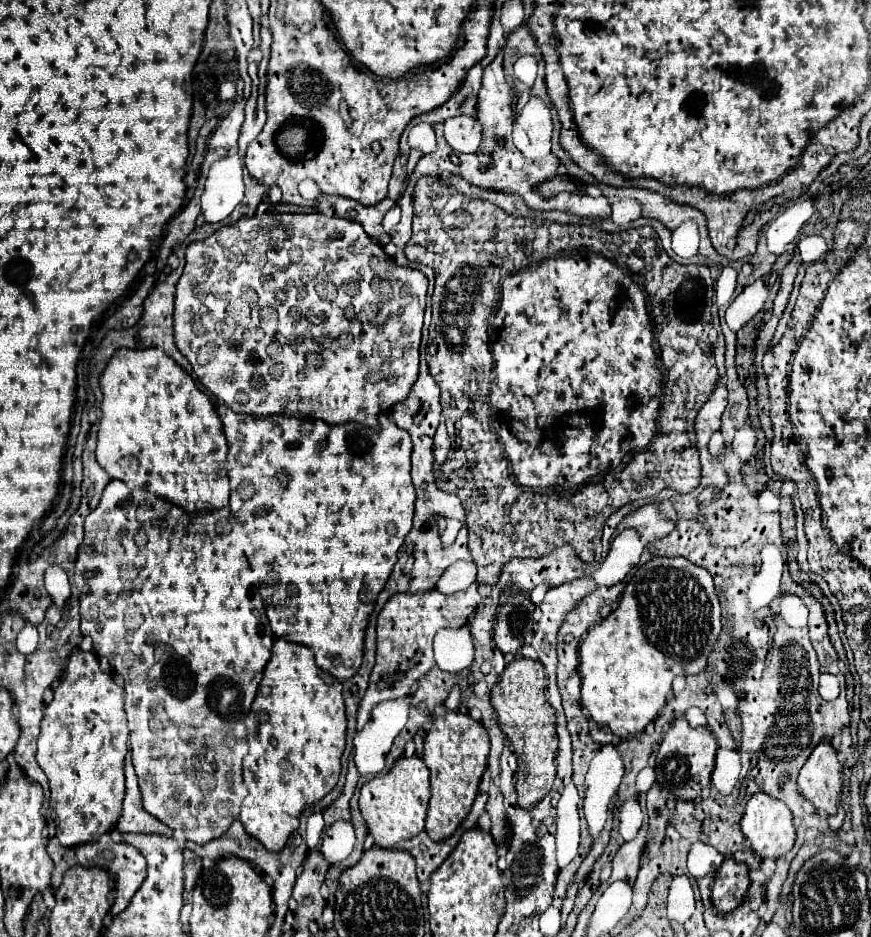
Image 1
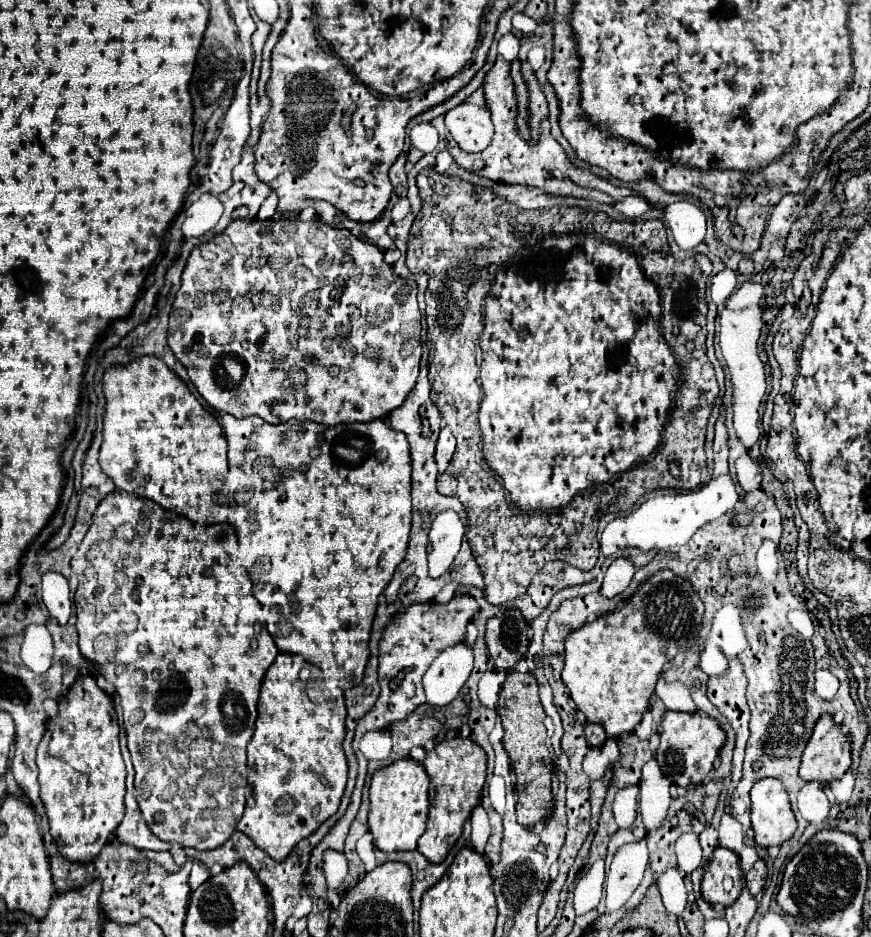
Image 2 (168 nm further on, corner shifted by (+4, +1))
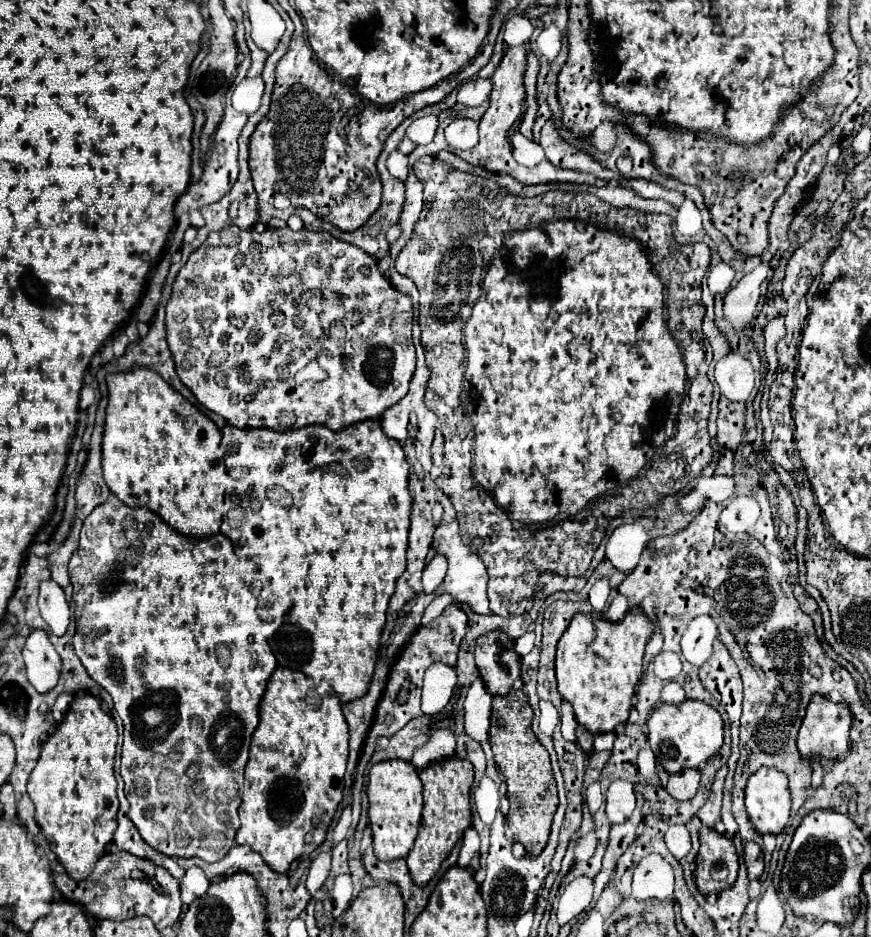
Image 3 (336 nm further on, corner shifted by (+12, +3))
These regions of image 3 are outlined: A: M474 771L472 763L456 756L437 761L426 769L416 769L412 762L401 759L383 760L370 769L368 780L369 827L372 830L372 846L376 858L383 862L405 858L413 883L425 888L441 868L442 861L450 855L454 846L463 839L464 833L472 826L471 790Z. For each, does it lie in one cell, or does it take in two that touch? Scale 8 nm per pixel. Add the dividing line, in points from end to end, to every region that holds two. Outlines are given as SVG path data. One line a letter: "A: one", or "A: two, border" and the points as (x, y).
A: two, border (419, 770), (418, 775), (422, 786), (423, 805), (421, 807), (417, 833), (406, 857)

